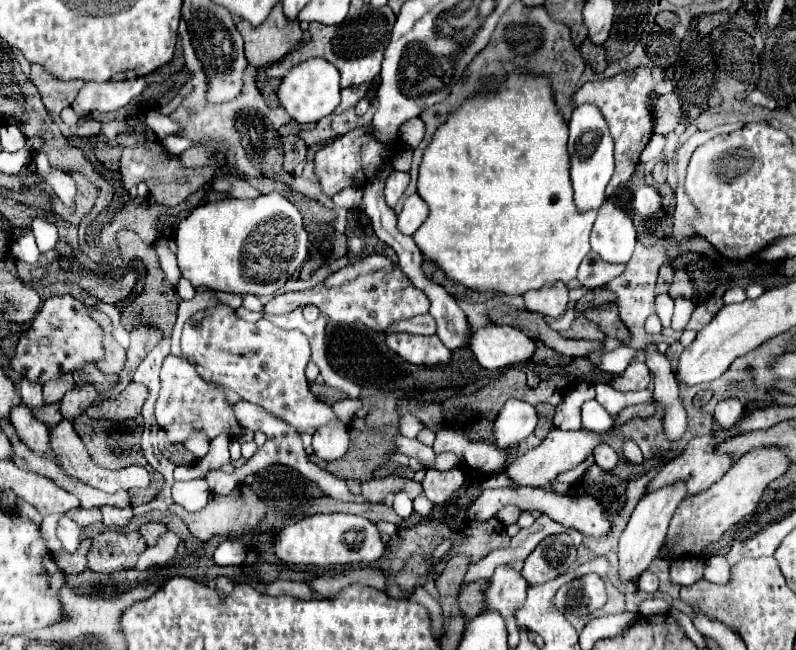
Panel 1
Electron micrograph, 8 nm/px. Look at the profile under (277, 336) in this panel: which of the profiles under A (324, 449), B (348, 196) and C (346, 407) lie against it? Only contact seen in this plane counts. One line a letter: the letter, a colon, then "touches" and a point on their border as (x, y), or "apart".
A: touches (323, 424)
B: apart
C: touches (333, 412)

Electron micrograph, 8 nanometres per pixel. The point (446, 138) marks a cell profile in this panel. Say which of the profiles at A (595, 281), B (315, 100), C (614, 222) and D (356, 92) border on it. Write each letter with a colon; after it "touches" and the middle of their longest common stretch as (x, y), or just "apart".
A: touches (579, 265)
B: apart
C: touches (591, 230)
D: apart

